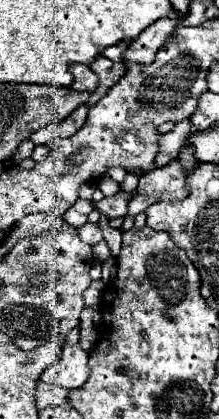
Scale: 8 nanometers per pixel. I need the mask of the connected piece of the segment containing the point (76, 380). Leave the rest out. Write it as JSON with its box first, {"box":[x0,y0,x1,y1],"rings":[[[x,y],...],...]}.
{"box":[40,344,88,390],"rings":[[[64,344],[62,356],[42,372],[40,380],[72,390],[80,388],[88,380],[88,376],[88,352],[78,344]]]}

